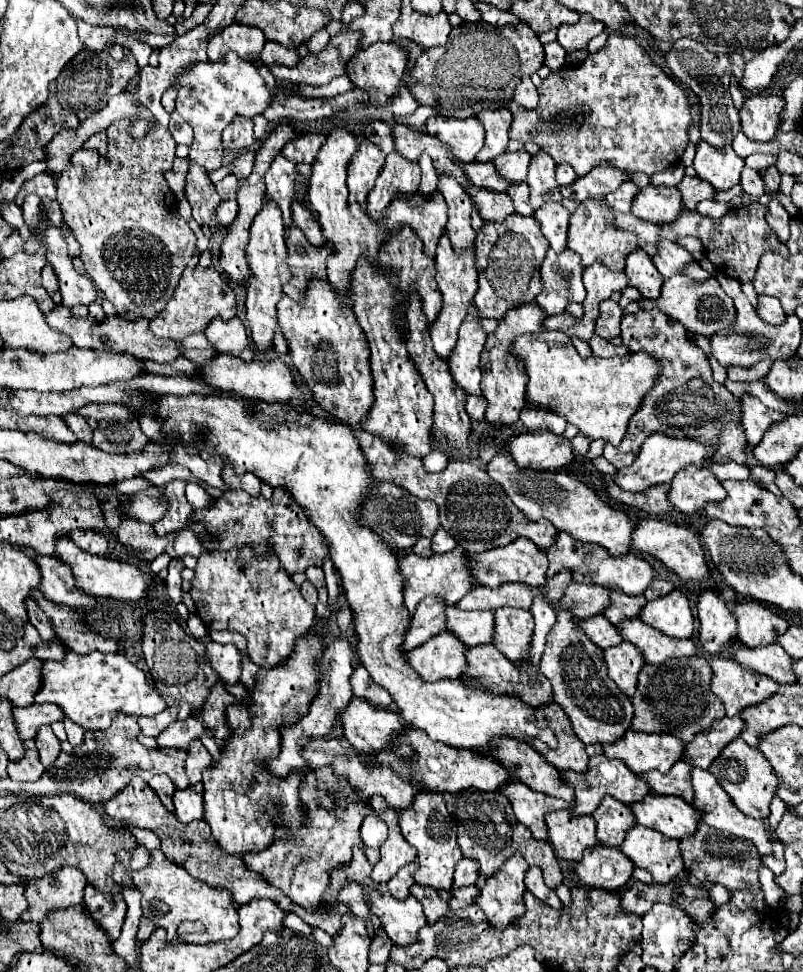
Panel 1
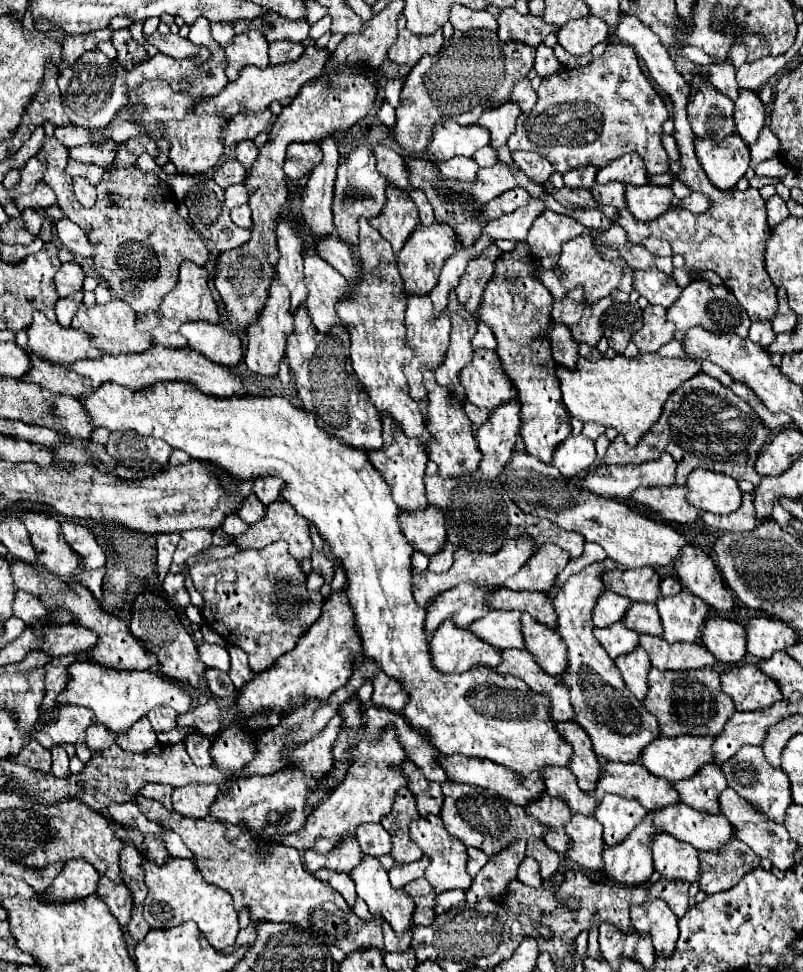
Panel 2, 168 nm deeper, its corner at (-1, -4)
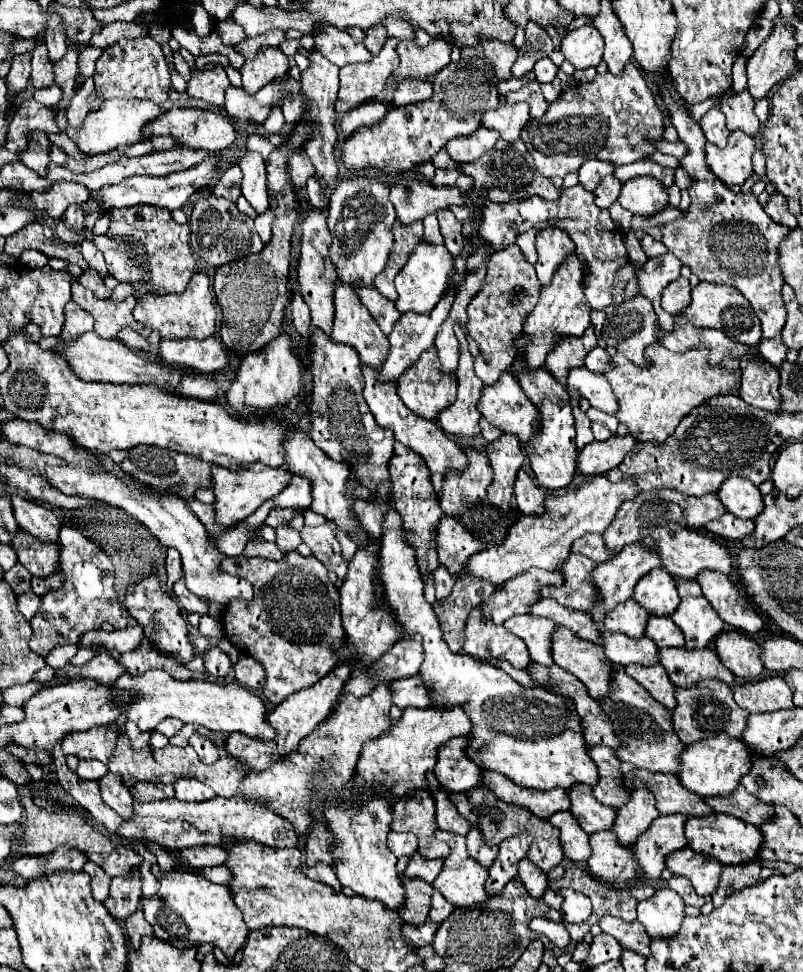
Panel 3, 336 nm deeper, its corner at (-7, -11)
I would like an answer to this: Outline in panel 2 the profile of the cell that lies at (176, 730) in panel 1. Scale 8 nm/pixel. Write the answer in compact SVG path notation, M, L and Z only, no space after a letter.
M141 717L131 729L129 735L117 737L117 745L125 751L137 751L137 753L147 753L157 745L157 737L153 727L145 717Z

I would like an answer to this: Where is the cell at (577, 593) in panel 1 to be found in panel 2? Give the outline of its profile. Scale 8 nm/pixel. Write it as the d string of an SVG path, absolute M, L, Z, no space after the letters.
M603 593L593 609L593 623L595 627L607 627L617 621L621 621L629 609L631 601L627 597L621 597L617 593Z

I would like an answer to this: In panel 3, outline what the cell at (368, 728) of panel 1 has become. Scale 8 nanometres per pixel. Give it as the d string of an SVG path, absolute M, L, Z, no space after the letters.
M451 738L447 748L439 748L435 776L445 792L465 792L467 788L481 786L481 770L467 756L465 746L469 738Z

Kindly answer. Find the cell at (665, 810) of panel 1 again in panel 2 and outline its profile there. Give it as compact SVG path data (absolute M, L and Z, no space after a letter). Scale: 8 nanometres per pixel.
M677 803L665 809L655 811L655 825L673 835L675 839L693 845L697 851L713 851L721 849L721 845L727 845L729 839L733 839L733 825L723 817L723 815L711 815L711 813L701 813L693 807L687 807L685 803Z

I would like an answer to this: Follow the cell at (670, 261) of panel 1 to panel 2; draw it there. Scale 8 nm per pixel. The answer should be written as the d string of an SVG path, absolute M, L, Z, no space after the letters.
M647 237L641 245L643 245L643 247L647 247L653 255L659 255L659 257L671 257L671 255L673 255L671 247L669 247L665 241L655 239L655 237Z

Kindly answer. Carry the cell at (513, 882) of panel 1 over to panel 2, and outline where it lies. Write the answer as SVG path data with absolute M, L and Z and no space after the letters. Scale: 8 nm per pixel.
M525 839L513 841L513 845L501 849L501 853L493 855L487 865L477 873L473 887L465 893L467 901L477 901L483 897L501 899L507 891L511 879L515 879L517 867L525 857Z

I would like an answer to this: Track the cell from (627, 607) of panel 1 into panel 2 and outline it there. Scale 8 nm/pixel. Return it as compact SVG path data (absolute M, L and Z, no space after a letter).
M633 603L623 619L627 629L633 629L637 633L649 633L661 637L661 619L655 605L649 603Z

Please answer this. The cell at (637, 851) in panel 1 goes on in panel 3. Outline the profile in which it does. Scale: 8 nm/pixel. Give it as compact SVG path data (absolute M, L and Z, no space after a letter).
M689 846L675 850L667 856L667 870L689 878L699 896L709 896L715 892L715 884L719 884L721 868L723 866L719 864L719 860L699 856Z

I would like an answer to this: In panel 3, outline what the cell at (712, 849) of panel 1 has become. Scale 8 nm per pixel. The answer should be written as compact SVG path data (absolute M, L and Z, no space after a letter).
M755 858L755 860L747 862L747 864L723 866L723 872L719 876L719 886L711 894L713 904L719 906L733 892L739 892L739 890L743 890L743 888L747 888L751 884L757 884L759 882L759 872L761 872L761 860L759 858Z

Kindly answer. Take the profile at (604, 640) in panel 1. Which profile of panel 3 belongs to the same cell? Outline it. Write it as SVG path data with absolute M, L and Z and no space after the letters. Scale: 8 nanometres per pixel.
M605 632L603 636L605 636L605 656L613 664L621 664L621 666L629 666L629 664L651 666L651 664L659 662L659 656L657 656L659 648L647 636L643 636L639 640L623 636L619 632Z

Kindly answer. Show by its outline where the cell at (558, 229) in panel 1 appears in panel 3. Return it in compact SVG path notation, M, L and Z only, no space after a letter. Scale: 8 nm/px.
M549 226L537 234L535 248L539 254L539 260L535 264L537 278L543 286L547 286L551 282L553 272L559 268L559 264L565 260L565 256L571 250L575 250L575 244L565 230L561 230L557 226Z

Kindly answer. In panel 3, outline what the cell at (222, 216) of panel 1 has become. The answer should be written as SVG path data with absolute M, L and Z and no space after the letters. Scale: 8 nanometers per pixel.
M267 210L255 218L255 228L257 228L257 234L261 236L263 242L267 242L271 238L271 222L273 222L271 210Z

